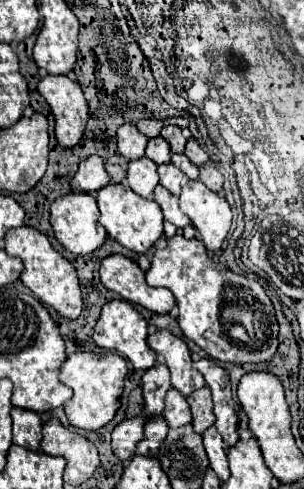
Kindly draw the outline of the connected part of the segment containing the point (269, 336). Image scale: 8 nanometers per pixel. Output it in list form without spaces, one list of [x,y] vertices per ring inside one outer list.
[[[177,233],[173,237],[167,237],[165,241],[167,241],[167,245],[163,249],[155,251],[145,277],[147,277],[149,285],[163,285],[173,291],[177,309],[179,309],[177,321],[179,321],[183,335],[189,341],[197,343],[201,349],[205,349],[213,359],[223,361],[223,363],[269,361],[279,345],[279,341],[277,341],[279,327],[277,327],[273,305],[271,305],[265,289],[255,279],[235,275],[225,265],[211,261],[201,239],[185,239],[181,233]]]

